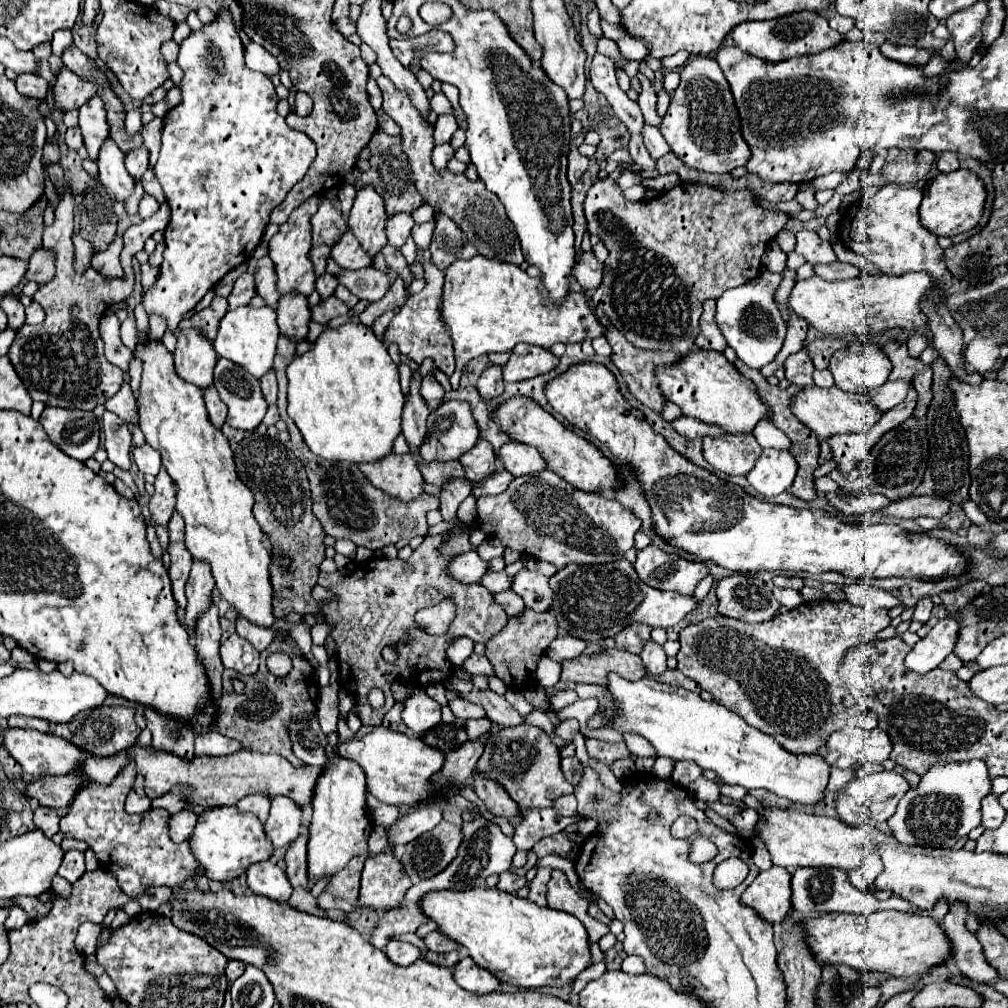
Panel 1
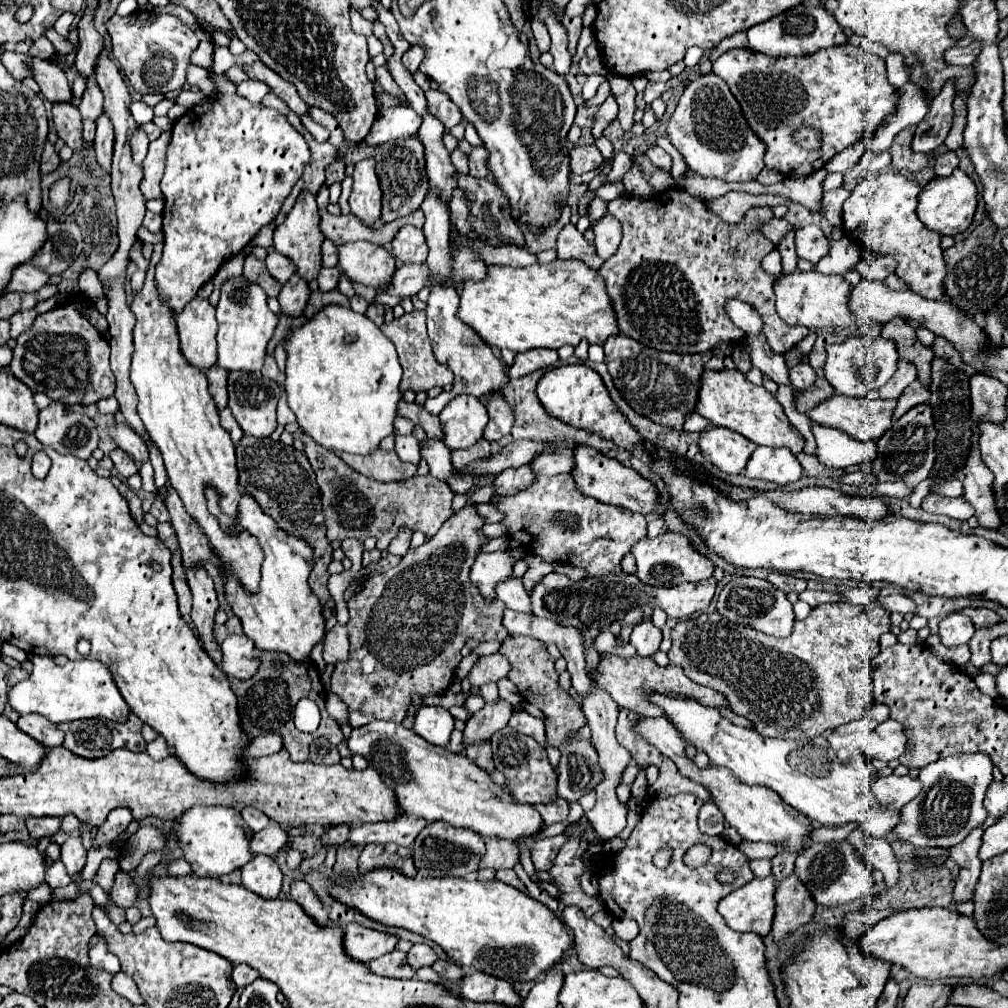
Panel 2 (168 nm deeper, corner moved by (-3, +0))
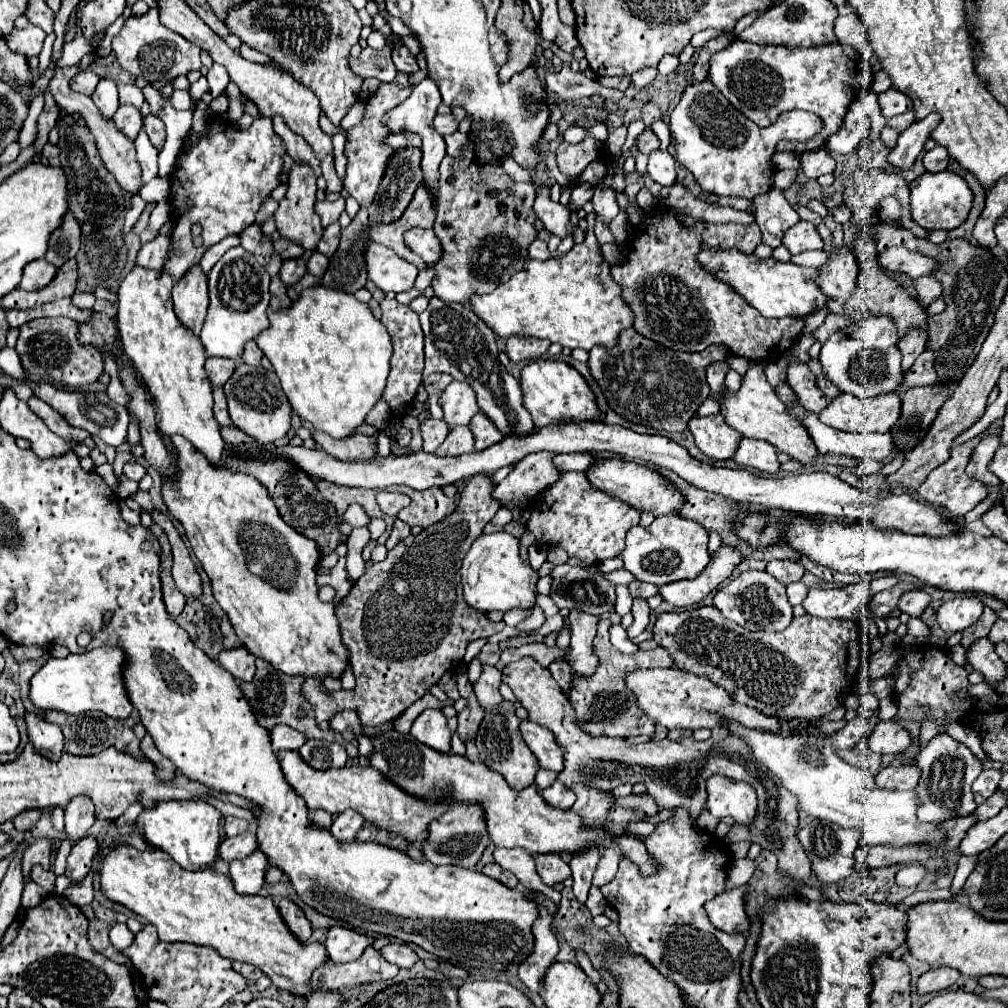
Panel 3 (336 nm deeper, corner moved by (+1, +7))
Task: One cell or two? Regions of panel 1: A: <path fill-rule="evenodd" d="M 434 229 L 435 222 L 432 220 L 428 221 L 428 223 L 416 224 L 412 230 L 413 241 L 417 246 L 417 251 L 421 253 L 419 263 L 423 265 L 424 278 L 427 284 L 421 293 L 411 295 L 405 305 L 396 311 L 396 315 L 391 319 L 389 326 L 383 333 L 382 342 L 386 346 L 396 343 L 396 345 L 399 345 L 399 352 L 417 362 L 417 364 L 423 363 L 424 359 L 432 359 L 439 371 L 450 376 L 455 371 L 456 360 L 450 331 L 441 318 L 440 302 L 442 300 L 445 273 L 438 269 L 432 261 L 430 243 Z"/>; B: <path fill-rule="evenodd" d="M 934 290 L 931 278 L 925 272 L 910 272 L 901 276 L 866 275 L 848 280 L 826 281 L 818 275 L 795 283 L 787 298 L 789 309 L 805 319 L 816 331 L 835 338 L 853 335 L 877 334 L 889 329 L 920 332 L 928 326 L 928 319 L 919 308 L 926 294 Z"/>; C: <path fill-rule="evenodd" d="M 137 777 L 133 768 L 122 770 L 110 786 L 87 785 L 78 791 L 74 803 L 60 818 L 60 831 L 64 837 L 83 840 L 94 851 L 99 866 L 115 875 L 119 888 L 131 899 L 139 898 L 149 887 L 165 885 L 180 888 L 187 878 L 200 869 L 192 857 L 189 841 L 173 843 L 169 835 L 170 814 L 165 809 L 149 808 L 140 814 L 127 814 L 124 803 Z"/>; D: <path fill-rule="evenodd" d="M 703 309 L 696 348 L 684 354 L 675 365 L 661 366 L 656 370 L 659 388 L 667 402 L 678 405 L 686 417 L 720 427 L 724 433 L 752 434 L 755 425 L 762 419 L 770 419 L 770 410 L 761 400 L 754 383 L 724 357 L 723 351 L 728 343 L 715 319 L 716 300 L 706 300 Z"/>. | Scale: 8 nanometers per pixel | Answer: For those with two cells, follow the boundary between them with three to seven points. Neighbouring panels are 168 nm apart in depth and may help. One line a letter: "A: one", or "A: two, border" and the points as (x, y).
A: one
B: one
C: one
D: two, border (695, 349), (715, 350), (722, 353)

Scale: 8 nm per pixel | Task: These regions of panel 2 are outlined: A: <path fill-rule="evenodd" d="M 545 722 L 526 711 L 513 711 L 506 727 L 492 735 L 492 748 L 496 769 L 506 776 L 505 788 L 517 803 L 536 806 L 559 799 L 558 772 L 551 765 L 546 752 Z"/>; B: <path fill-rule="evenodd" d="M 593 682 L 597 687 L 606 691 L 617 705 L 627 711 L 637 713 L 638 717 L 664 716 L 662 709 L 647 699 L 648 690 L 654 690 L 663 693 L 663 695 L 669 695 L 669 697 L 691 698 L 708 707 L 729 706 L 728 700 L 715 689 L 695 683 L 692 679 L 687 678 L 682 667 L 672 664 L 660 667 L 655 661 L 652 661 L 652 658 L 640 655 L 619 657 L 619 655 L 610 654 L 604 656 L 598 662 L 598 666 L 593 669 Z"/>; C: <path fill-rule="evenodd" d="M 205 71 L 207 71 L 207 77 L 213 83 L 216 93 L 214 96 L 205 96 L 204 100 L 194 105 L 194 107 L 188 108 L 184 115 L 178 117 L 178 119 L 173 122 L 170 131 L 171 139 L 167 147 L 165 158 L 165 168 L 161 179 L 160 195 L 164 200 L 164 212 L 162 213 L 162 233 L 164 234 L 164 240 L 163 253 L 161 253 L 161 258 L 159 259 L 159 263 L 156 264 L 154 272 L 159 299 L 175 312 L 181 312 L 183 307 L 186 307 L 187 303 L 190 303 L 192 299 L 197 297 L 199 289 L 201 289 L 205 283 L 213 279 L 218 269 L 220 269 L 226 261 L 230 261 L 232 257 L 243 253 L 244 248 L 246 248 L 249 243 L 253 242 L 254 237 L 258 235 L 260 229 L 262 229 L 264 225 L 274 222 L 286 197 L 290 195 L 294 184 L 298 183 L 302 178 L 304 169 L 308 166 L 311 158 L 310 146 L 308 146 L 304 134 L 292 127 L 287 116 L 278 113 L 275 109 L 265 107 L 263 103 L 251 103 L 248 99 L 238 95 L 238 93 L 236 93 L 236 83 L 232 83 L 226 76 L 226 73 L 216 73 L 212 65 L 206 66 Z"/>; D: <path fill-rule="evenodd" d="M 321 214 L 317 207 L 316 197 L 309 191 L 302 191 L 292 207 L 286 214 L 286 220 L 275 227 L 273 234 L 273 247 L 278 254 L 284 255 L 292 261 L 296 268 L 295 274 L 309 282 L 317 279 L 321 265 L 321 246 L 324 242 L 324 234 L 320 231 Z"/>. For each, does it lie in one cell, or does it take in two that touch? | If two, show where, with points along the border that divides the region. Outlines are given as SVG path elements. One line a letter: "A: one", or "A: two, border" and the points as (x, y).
A: two, border (507, 726), (513, 728), (518, 733), (532, 737), (540, 745), (545, 746)
B: one
C: one
D: one

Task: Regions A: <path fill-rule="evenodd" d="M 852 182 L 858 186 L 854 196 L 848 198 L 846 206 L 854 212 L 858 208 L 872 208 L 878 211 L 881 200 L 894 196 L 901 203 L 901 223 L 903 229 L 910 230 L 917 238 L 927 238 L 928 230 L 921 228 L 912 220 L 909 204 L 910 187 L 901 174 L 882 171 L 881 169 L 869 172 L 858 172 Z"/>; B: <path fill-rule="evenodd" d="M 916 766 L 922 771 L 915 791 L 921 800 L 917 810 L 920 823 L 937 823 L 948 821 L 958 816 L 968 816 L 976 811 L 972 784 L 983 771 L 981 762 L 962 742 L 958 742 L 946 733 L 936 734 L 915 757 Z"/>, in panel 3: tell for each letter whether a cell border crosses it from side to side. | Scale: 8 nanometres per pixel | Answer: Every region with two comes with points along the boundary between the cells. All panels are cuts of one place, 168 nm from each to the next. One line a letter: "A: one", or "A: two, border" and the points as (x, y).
A: one
B: one

